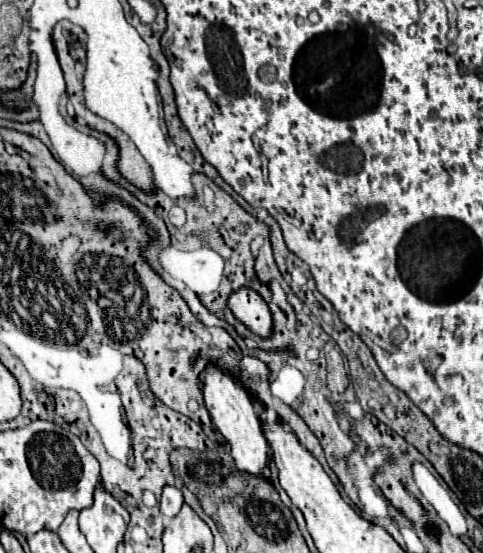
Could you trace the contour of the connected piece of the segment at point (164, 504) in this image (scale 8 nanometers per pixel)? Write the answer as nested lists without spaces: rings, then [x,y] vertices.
[[[165,487],[163,495],[161,495],[161,515],[167,517],[167,519],[171,519],[171,517],[175,517],[181,511],[181,505],[183,505],[181,489],[177,489],[177,487]]]

